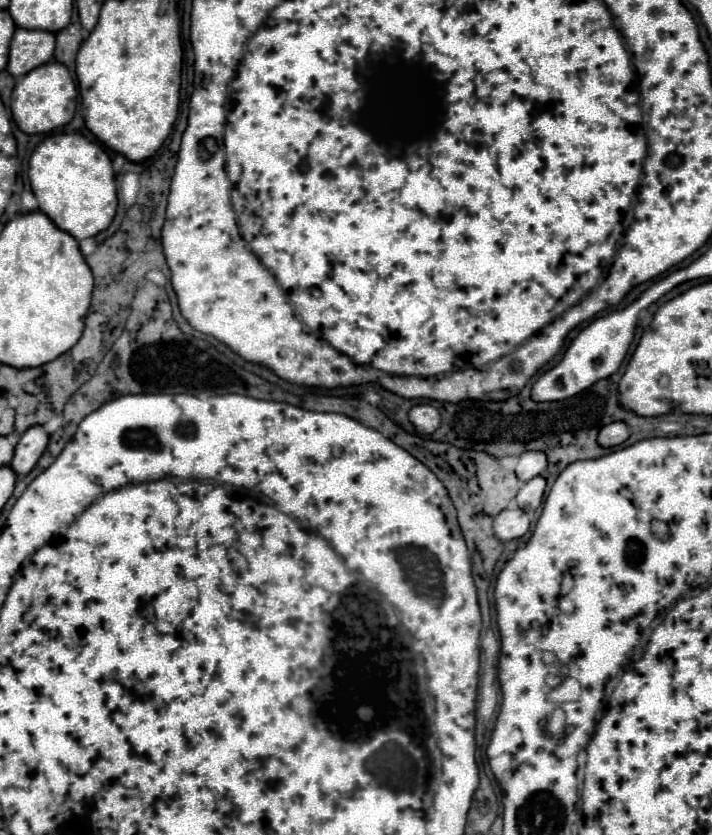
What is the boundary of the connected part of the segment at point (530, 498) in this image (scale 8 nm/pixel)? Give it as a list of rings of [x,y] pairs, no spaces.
[[[537,476],[529,482],[525,482],[525,486],[519,490],[517,494],[517,506],[523,510],[537,510],[543,502],[543,494],[545,494],[545,478]]]

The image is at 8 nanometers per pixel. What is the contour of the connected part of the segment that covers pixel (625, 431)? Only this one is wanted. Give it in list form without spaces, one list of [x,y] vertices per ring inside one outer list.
[[[619,420],[619,422],[611,422],[611,424],[603,426],[597,442],[601,442],[601,446],[605,446],[605,448],[611,448],[611,446],[623,444],[627,438],[629,438],[629,426]]]

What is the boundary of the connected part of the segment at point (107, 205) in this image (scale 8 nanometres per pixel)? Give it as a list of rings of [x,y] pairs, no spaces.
[[[81,134],[47,136],[31,154],[29,180],[39,200],[39,210],[77,240],[103,232],[115,216],[117,188],[111,158],[99,144]]]

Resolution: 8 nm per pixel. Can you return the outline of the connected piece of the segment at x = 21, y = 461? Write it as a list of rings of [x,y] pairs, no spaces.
[[[31,426],[19,440],[15,448],[15,456],[11,460],[11,468],[17,474],[27,474],[43,456],[49,446],[49,432],[43,426]]]

